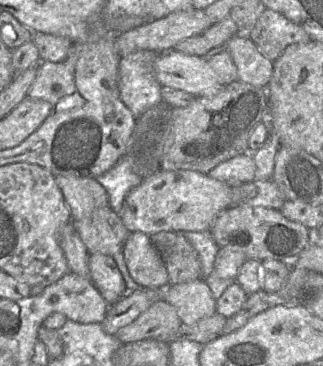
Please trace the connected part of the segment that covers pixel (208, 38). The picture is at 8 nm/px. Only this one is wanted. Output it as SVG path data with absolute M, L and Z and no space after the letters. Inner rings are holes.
M224 19L212 24L204 32L181 41L173 50L204 58L212 50L226 44L237 35L237 32L235 22L231 19Z

